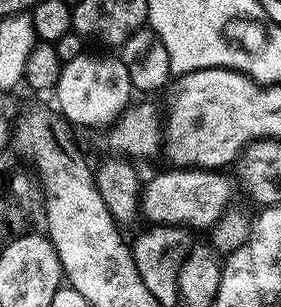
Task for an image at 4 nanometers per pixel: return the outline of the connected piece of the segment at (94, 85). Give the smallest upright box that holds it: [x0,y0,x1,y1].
[55,52,134,125]

